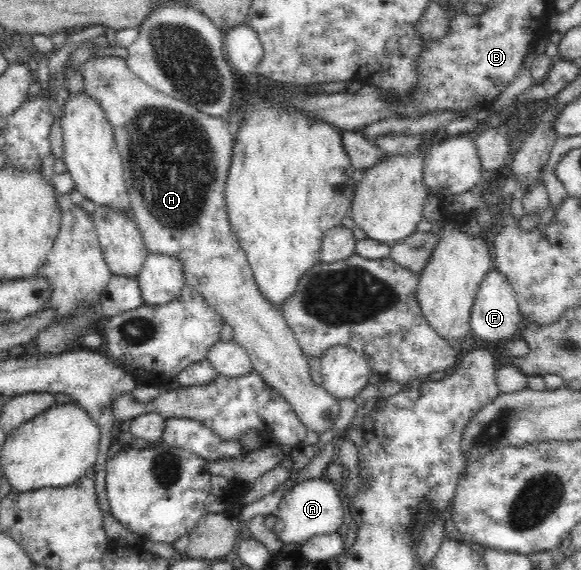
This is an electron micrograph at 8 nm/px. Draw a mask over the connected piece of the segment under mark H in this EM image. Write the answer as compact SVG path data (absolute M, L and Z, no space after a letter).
M107 52L100 54L99 56L93 55L91 59L79 66L78 73L82 74L84 78L85 85L83 91L88 94L88 96L91 96L94 100L98 101L98 104L106 113L106 116L114 129L117 148L121 155L121 162L124 168L123 178L125 179L126 193L128 193L131 203L131 213L137 222L137 227L140 229L148 252L154 254L169 254L181 262L181 265L184 268L184 281L186 281L186 285L195 288L200 292L206 299L206 302L222 317L223 322L232 327L233 340L246 350L248 356L251 358L253 368L260 373L260 376L268 386L272 387L276 392L279 392L280 395L288 401L291 410L296 414L296 417L302 421L302 425L306 427L307 431L312 430L314 433L318 433L319 436L324 432L332 430L334 422L338 420L338 416L341 412L338 399L332 396L322 385L316 384L312 380L308 359L306 358L304 351L300 348L299 342L296 340L292 329L286 324L283 312L278 309L278 307L272 305L268 299L262 297L262 293L258 291L244 250L240 249L240 243L238 243L238 239L236 239L236 235L230 226L225 202L225 188L230 166L232 164L232 154L234 152L236 138L232 135L232 132L230 132L228 121L226 121L225 117L213 117L209 114L200 112L200 110L196 110L192 105L172 98L171 96L148 86L148 84L140 80L136 74L128 68L127 60L118 56L112 56Z

